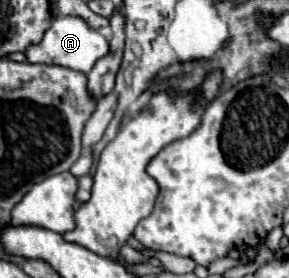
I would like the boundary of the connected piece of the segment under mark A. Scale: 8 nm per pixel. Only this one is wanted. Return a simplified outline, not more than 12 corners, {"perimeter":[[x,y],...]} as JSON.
{"perimeter":[[58,16],[28,62],[88,74],[110,52],[80,16]]}

